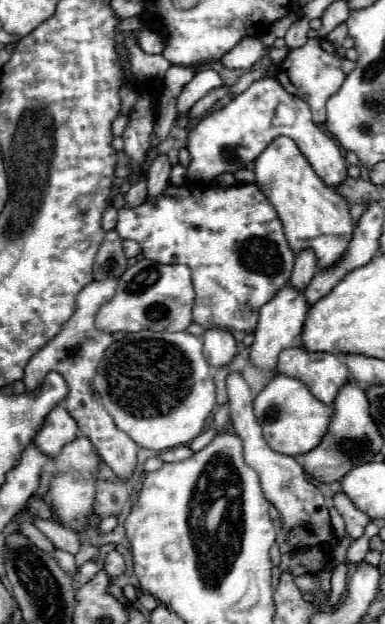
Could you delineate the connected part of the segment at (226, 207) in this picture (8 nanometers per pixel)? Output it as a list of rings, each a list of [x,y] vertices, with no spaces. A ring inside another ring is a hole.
[[[169,183],[159,201],[145,199],[137,207],[121,207],[115,231],[121,239],[137,241],[143,249],[145,259],[151,259],[155,263],[183,263],[191,269],[193,287],[197,293],[193,321],[205,329],[225,327],[247,333],[255,331],[259,307],[271,301],[271,297],[289,283],[295,263],[295,253],[287,245],[283,225],[275,213],[275,207],[267,201],[263,191],[255,183],[237,183],[227,189],[203,183]]]

